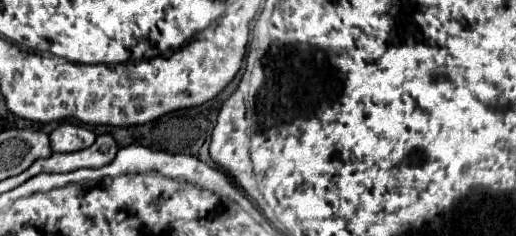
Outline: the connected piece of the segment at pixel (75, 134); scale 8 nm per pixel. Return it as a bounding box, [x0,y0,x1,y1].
[49,122,97,152]

